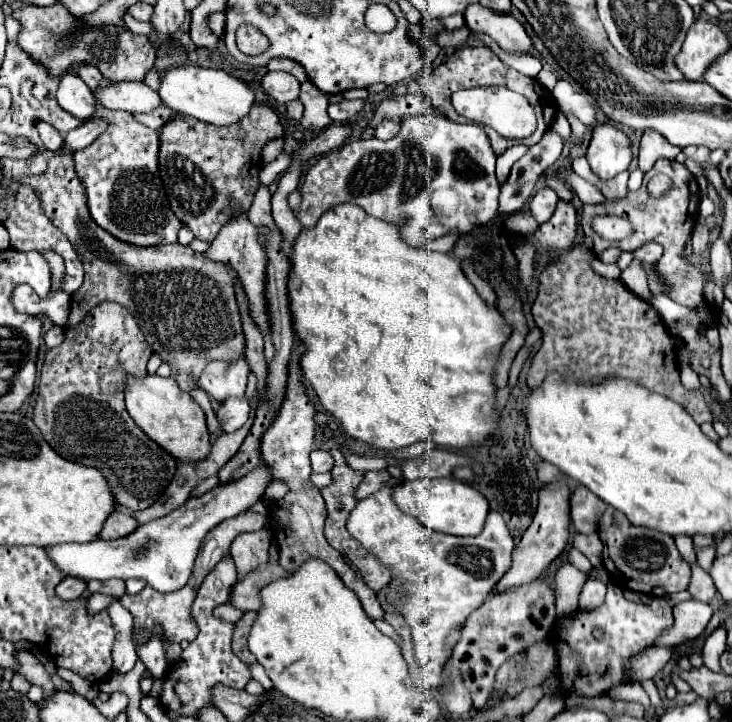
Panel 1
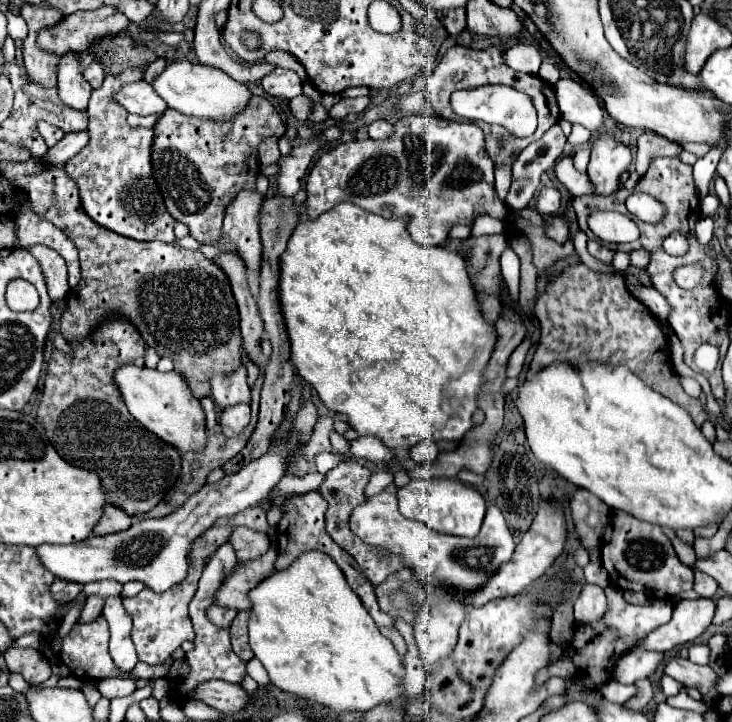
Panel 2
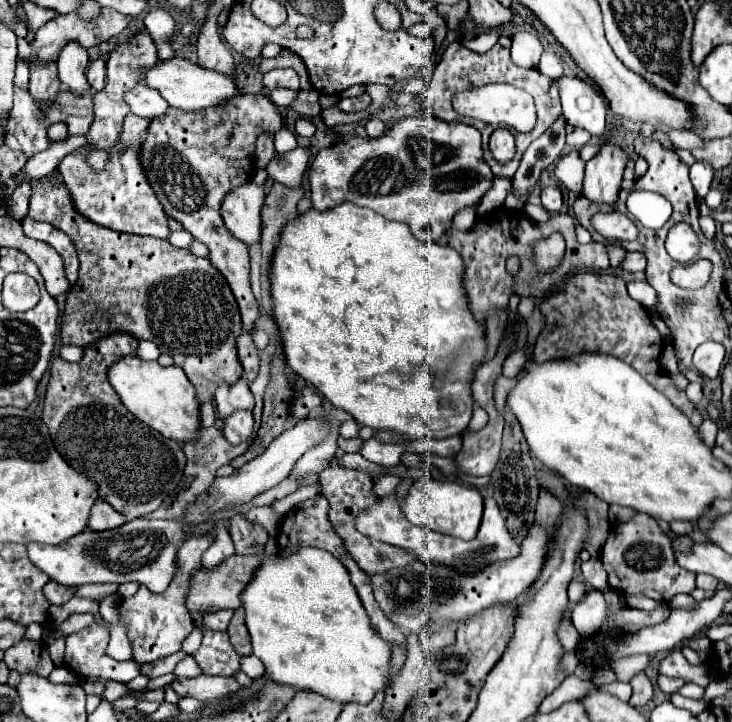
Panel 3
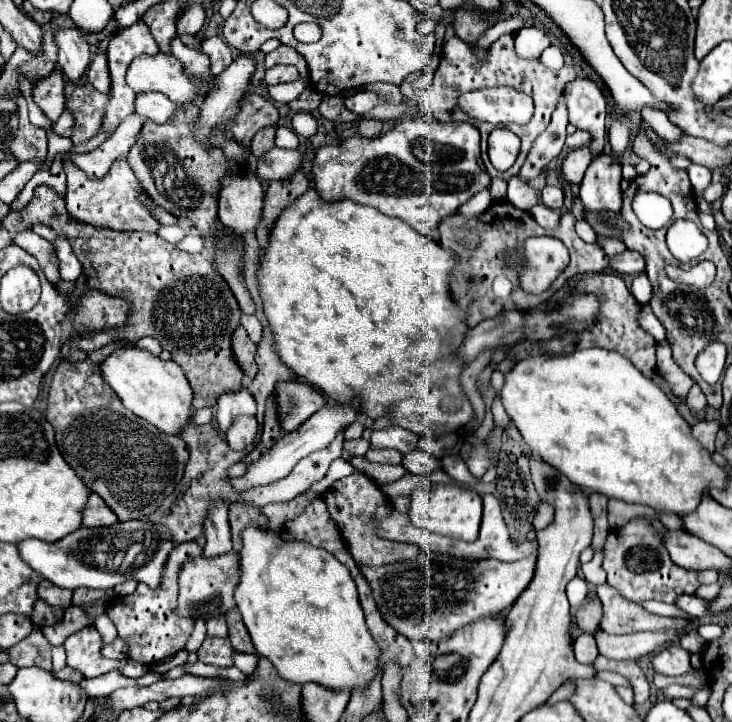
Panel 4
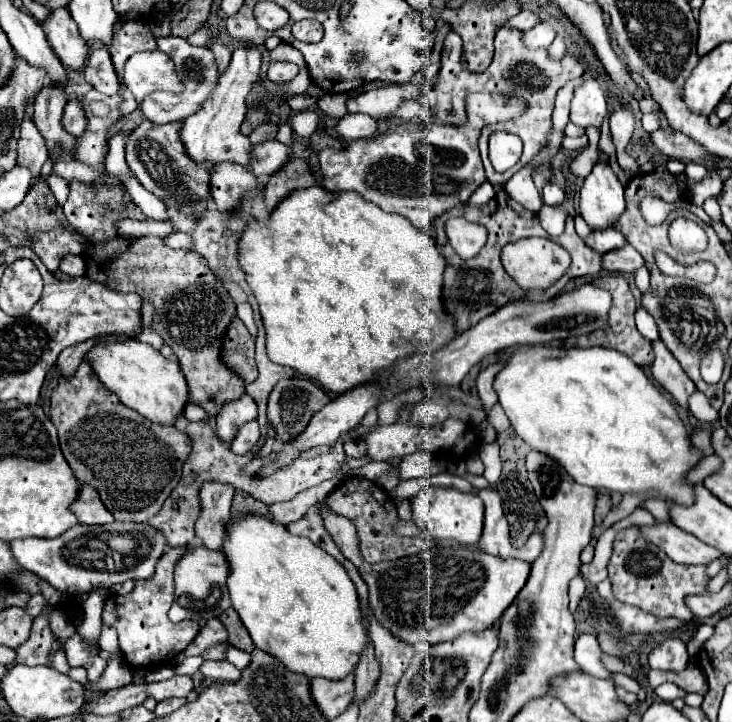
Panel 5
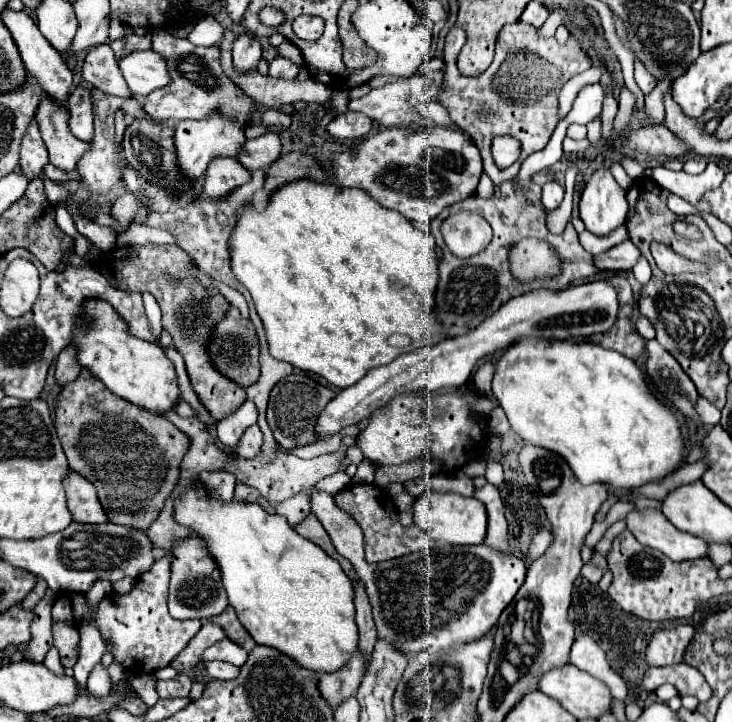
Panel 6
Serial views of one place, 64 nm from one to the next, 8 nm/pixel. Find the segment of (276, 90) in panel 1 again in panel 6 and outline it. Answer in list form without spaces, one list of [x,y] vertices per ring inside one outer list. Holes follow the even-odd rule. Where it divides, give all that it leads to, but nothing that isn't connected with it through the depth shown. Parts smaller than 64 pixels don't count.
[[[276,56],[272,62],[270,62],[270,76],[272,78],[284,78],[284,80],[294,80],[298,74],[298,66],[286,58],[280,58]]]

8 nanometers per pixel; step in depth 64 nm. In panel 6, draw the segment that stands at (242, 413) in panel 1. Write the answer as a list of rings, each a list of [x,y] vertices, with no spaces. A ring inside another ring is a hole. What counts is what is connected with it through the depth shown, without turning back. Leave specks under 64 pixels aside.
[[[254,424],[240,438],[240,442],[236,446],[236,454],[242,458],[254,458],[260,452],[260,448],[262,448],[262,432],[260,432],[258,424]]]

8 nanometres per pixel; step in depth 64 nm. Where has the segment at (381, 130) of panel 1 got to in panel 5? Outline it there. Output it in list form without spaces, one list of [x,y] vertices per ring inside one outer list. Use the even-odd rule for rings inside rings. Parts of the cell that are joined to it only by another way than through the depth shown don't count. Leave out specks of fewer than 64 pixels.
[[[348,114],[338,122],[336,130],[338,130],[338,134],[342,134],[344,138],[350,138],[350,140],[370,138],[378,130],[378,120],[372,116],[366,116],[366,114]]]

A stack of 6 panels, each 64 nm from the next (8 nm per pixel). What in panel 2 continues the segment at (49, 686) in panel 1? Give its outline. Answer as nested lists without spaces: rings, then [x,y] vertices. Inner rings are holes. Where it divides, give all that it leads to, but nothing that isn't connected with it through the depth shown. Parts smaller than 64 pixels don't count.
[[[12,648],[12,658],[8,650],[4,654],[4,660],[10,672],[22,674],[30,684],[44,684],[52,676],[48,660],[36,648]]]

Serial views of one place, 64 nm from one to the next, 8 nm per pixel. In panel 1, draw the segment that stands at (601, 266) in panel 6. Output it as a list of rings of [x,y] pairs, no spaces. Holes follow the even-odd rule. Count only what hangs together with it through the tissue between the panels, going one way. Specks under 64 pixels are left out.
[[[652,242],[652,244],[648,244],[648,246],[638,248],[638,250],[634,252],[634,256],[640,258],[644,264],[656,264],[656,262],[660,260],[660,256],[662,256],[662,246]]]

